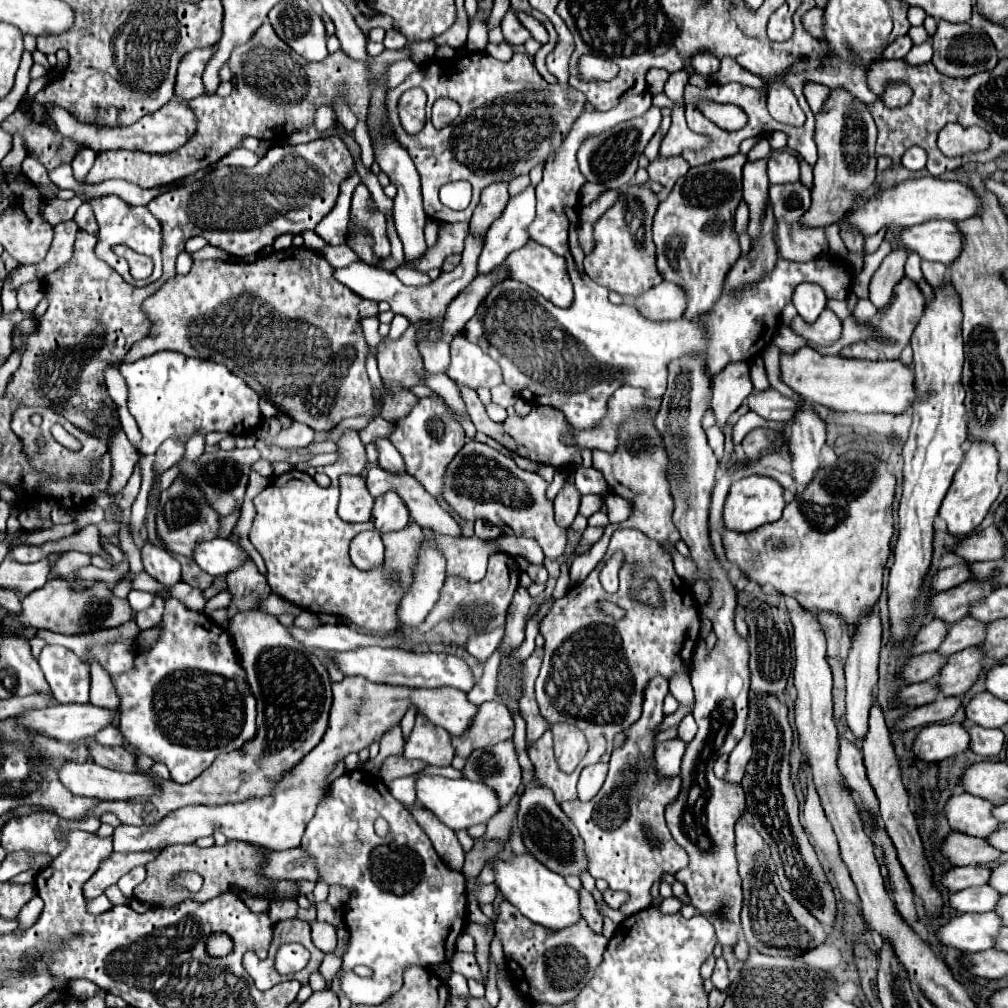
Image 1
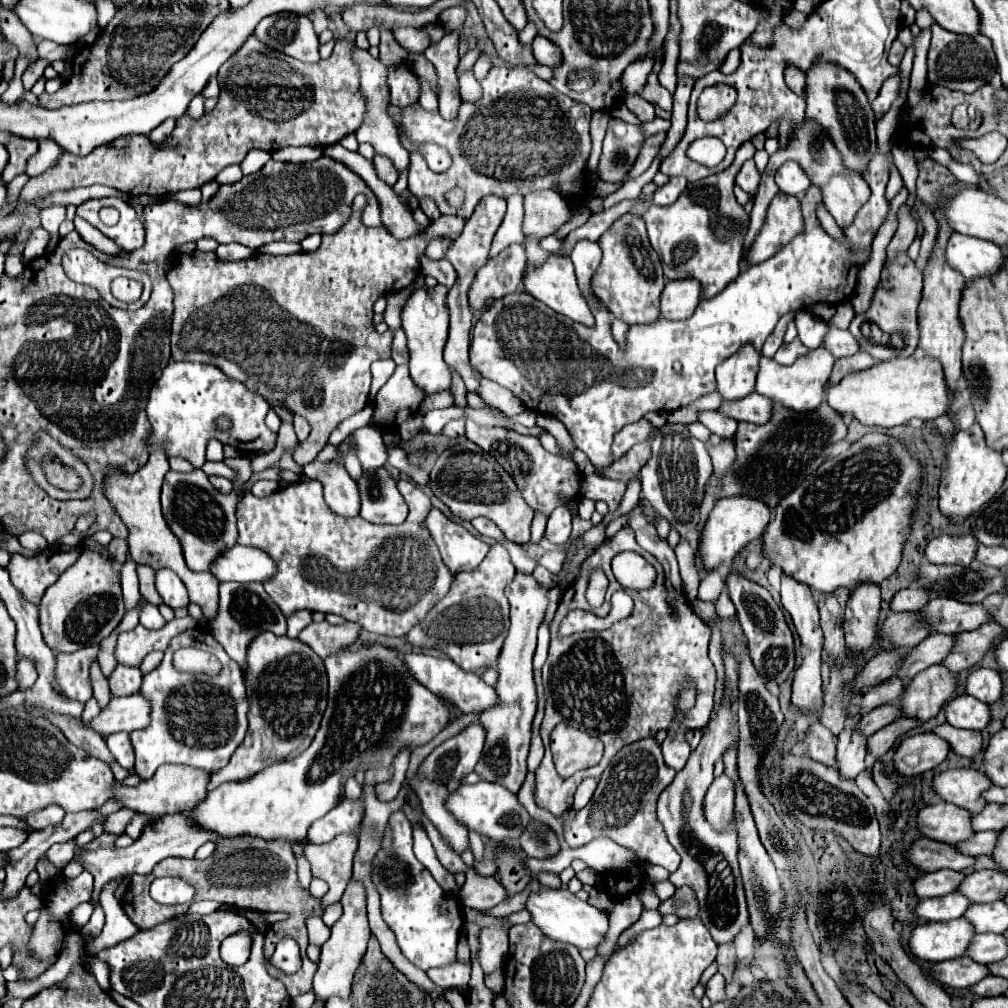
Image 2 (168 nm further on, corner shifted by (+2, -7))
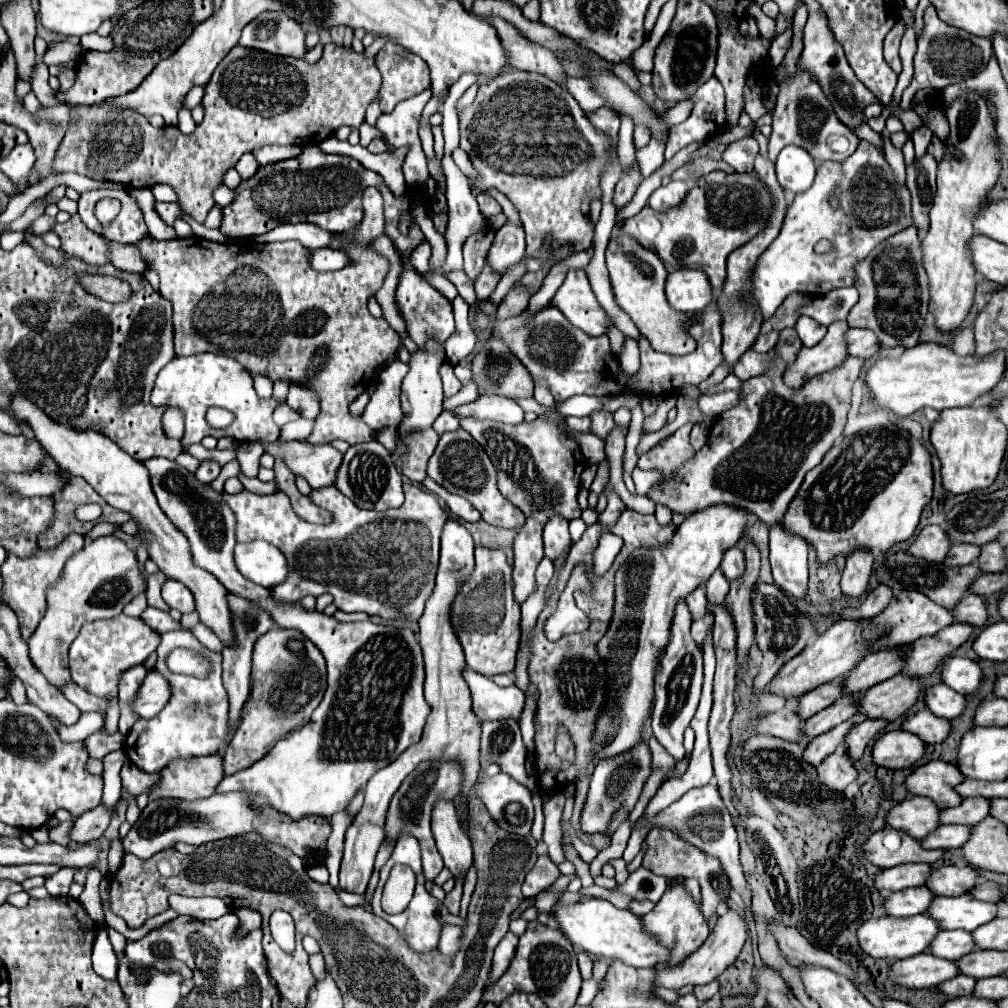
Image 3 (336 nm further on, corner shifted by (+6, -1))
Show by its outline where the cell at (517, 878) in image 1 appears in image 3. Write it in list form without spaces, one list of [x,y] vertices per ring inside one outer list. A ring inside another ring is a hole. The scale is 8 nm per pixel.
[[[597,898],[581,904],[579,902],[569,906],[561,904],[561,906],[553,906],[553,912],[561,932],[575,946],[581,946],[585,952],[591,952],[595,956],[605,956],[609,960],[621,960],[623,964],[633,968],[655,968],[669,960],[671,954],[669,948],[659,944],[659,940],[643,928],[641,916],[635,916],[631,910],[615,908],[607,900]]]

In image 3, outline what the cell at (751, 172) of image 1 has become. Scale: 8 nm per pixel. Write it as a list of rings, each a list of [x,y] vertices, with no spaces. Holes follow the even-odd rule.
[[[753,136],[741,138],[737,142],[731,142],[723,152],[723,162],[727,162],[735,172],[747,172],[753,170],[753,160],[759,152],[757,140]]]

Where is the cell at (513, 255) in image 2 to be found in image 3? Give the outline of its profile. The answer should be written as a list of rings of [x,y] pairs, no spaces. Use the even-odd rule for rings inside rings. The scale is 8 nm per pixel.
[[[505,224],[495,232],[495,240],[487,254],[491,268],[503,274],[525,256],[525,230],[517,224]]]

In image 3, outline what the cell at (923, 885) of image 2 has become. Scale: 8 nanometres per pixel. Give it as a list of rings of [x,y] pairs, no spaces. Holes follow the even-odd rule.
[[[901,864],[875,874],[875,888],[881,892],[899,892],[911,886],[923,886],[929,878],[929,864]]]

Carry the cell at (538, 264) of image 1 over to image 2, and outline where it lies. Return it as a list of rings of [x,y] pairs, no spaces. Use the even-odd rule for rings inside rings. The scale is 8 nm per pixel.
[[[549,254],[549,258],[539,264],[539,266],[527,266],[525,276],[523,276],[523,288],[549,308],[553,308],[557,314],[563,314],[575,322],[581,322],[585,326],[593,326],[593,314],[585,302],[585,298],[579,292],[575,274],[573,274],[573,264],[569,262],[567,256],[561,254]]]

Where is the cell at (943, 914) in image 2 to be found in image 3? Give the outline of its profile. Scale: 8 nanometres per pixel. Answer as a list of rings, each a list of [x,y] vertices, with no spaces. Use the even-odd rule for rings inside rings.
[[[917,886],[917,888],[905,888],[901,892],[885,894],[883,908],[889,916],[897,916],[897,918],[915,916],[915,914],[925,914],[931,900],[933,900],[933,892],[929,892],[929,888]]]

